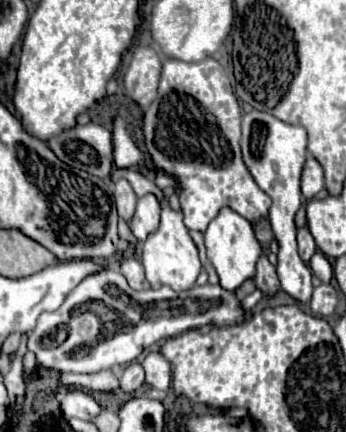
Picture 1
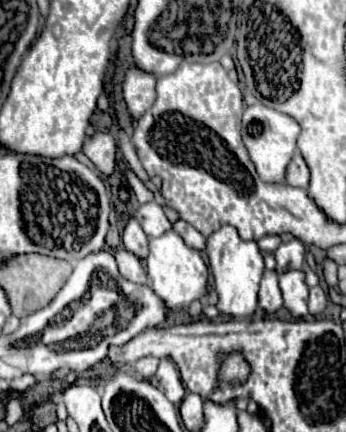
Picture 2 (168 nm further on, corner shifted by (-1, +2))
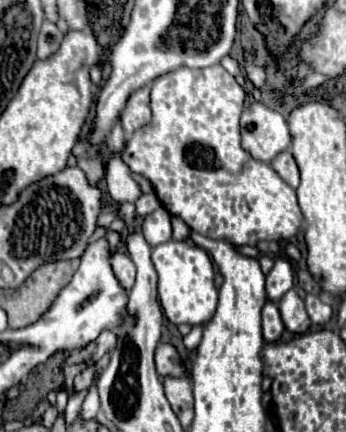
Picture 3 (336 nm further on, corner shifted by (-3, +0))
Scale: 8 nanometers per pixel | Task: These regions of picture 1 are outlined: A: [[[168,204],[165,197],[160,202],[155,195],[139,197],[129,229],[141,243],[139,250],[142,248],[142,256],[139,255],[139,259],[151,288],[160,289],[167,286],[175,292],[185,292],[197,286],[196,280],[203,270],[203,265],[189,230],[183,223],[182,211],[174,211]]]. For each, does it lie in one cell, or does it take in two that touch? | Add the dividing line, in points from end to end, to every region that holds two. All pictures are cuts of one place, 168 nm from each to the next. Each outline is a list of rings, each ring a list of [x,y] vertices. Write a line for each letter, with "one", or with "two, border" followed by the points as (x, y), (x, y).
A: two, border (160, 202), (158, 226), (141, 244)

